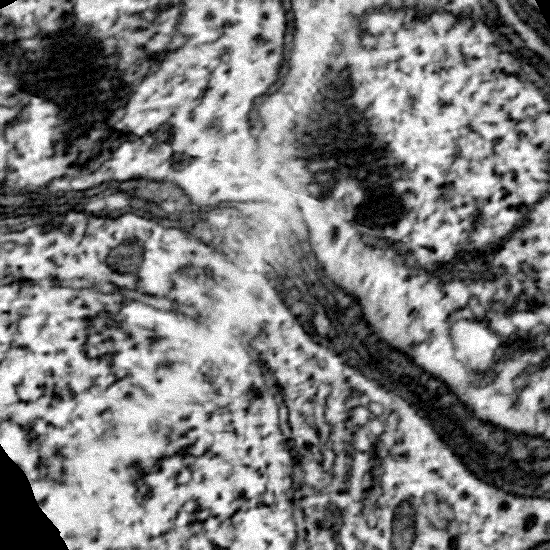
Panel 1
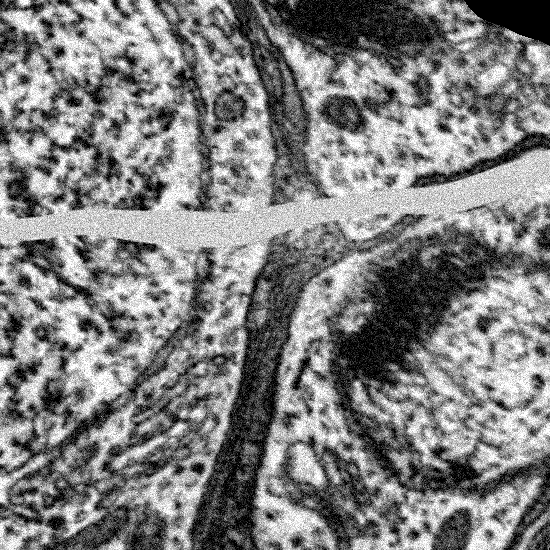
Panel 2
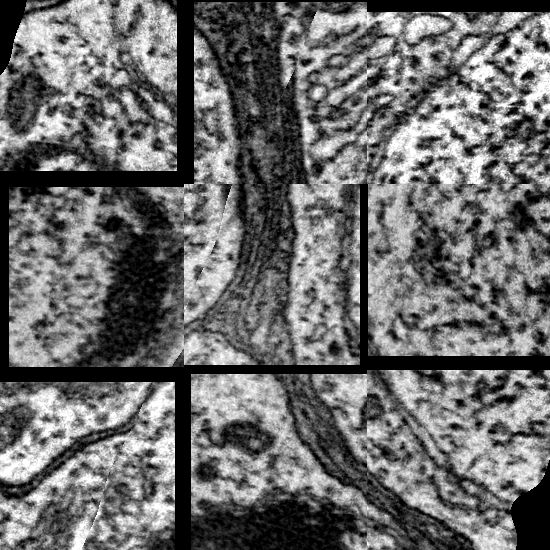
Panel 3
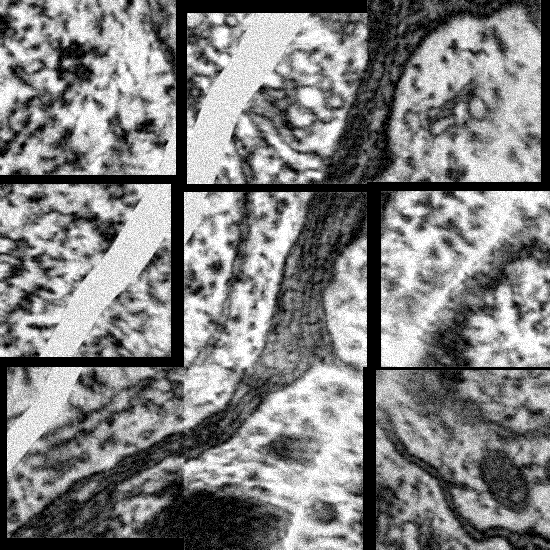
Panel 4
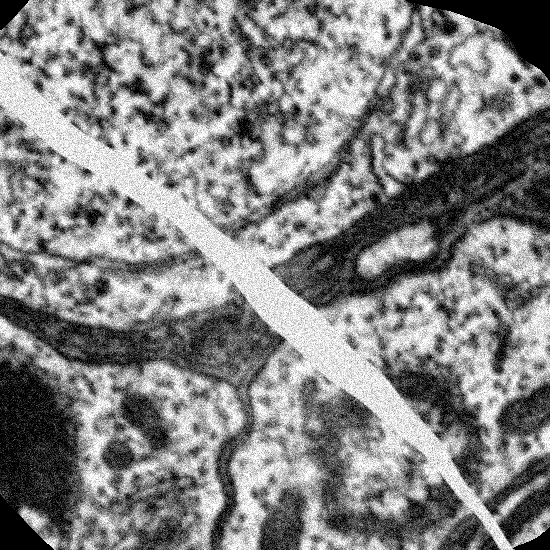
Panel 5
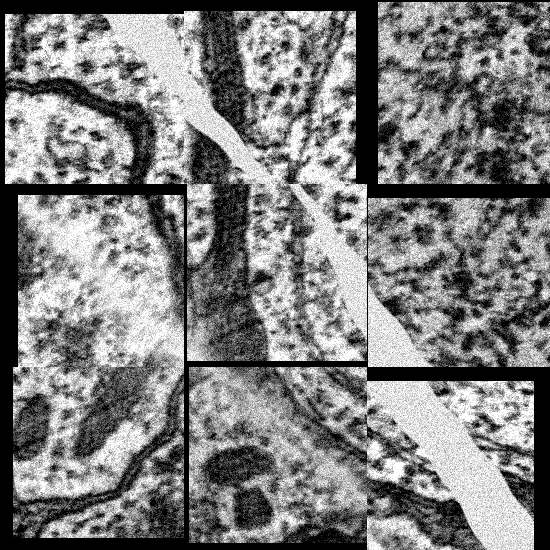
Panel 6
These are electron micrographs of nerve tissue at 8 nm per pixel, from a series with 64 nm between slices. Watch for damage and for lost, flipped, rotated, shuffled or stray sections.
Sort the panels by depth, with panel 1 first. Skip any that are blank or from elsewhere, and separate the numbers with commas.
1, 2, 3, 4, 5, 6

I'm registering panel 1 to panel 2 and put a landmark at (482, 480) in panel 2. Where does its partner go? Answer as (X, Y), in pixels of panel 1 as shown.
(533, 171)

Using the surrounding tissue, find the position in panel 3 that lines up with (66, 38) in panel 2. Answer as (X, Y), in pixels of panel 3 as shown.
(548, 404)

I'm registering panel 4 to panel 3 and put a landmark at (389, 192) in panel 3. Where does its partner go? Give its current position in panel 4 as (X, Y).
(207, 210)

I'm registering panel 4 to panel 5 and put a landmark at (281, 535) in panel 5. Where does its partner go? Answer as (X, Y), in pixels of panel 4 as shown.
(495, 467)

